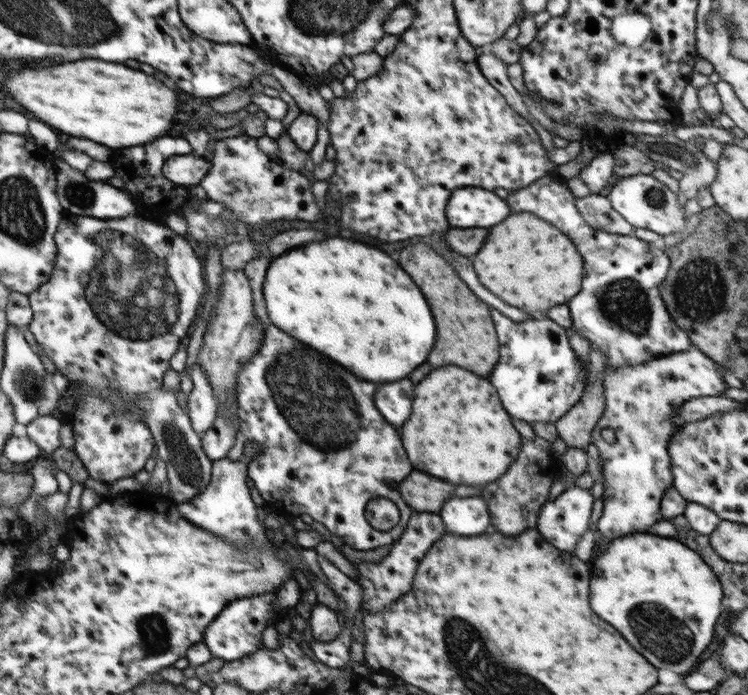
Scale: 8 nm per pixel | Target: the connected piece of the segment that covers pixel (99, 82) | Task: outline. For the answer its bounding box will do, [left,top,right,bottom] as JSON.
[4,60,180,148]

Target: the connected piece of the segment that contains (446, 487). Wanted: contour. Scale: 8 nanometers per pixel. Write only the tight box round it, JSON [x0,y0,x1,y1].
[398,472,454,512]

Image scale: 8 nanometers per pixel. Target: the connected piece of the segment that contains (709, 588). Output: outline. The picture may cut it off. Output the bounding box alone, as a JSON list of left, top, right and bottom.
[590,534,723,674]

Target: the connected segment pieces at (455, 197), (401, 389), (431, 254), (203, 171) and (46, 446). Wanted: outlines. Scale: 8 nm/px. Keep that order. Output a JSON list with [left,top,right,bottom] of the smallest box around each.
[[445,187,508,228],[374,378,414,428],[400,241,500,376],[163,153,212,187],[27,415,64,454]]

